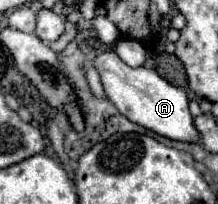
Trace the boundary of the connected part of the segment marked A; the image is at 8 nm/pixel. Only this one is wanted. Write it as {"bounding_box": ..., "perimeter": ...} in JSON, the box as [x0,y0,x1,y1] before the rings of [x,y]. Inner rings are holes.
{"bounding_box":[94,50,200,142],"perimeter":[[[106,50],[104,54],[100,54],[96,58],[94,66],[98,68],[98,72],[102,76],[106,96],[120,110],[120,114],[124,114],[128,120],[132,120],[160,136],[166,136],[170,140],[200,142],[200,134],[194,126],[194,118],[188,108],[188,96],[184,90],[168,84],[156,70],[150,70],[146,66],[132,68],[132,66],[124,64],[114,50]]]}

